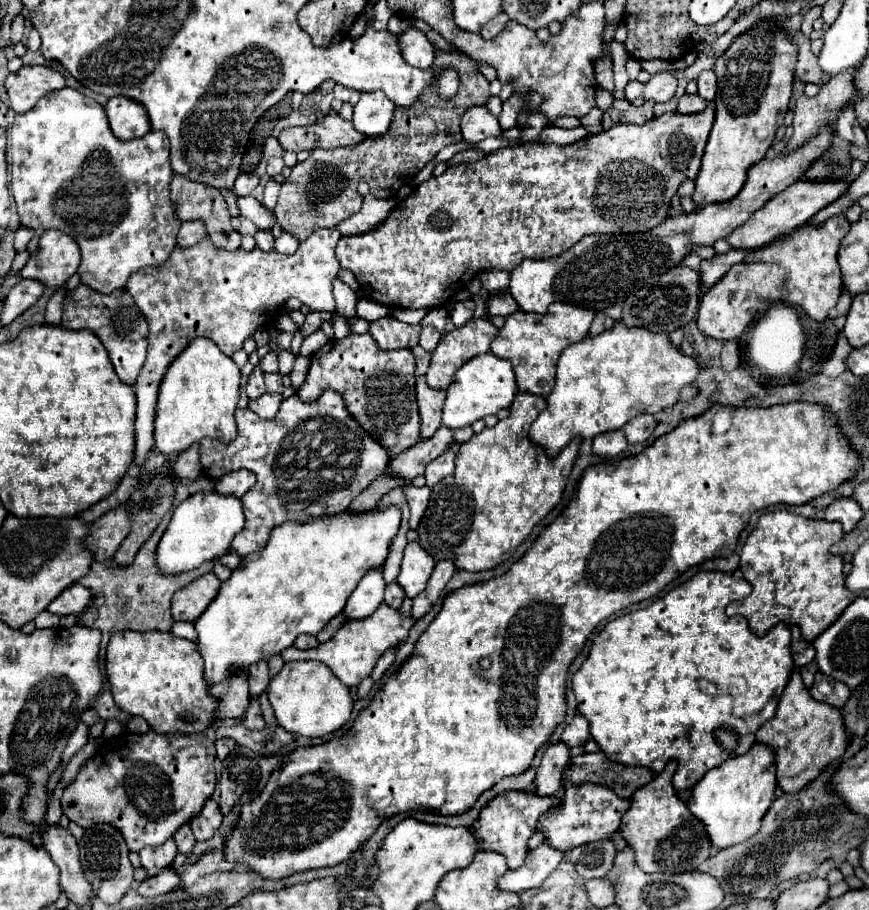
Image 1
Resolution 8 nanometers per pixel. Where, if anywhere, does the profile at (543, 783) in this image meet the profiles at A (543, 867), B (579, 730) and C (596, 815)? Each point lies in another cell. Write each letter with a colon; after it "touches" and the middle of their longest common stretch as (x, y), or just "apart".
A: apart
B: touches (565, 744)
C: touches (561, 779)

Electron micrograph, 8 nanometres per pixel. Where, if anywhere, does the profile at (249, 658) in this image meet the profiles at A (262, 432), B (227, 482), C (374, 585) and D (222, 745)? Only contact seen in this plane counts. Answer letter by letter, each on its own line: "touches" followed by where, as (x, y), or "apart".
A: touches (292, 522)
B: apart
C: touches (357, 583)
D: apart

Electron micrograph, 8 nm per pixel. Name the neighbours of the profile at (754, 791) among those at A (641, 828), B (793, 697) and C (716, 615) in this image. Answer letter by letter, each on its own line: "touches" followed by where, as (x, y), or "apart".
A: touches (702, 825)
B: touches (773, 760)
C: touches (720, 764)

